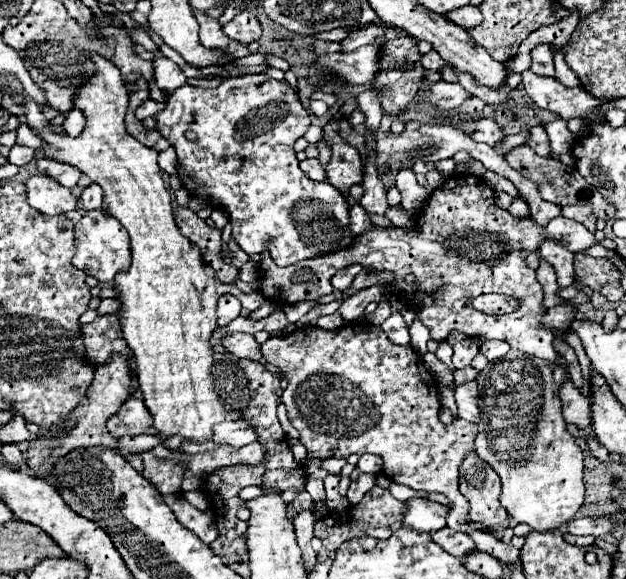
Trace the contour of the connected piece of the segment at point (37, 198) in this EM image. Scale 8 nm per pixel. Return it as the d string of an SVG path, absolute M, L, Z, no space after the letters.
M33 175L25 185L29 205L45 215L59 215L77 209L79 199L73 195L73 191L59 185L55 179L49 179L47 175Z

